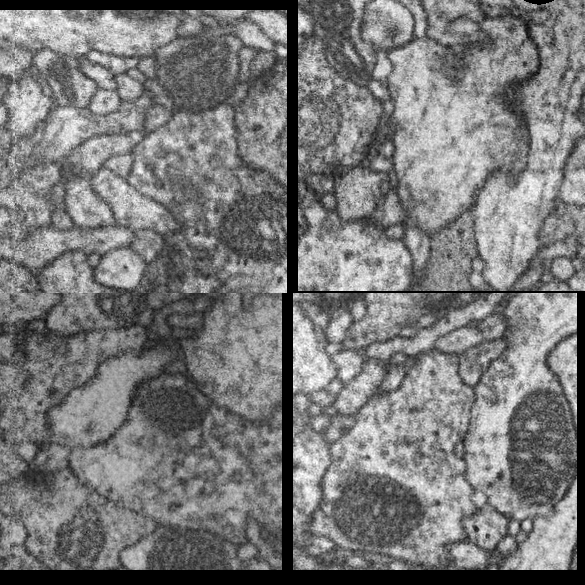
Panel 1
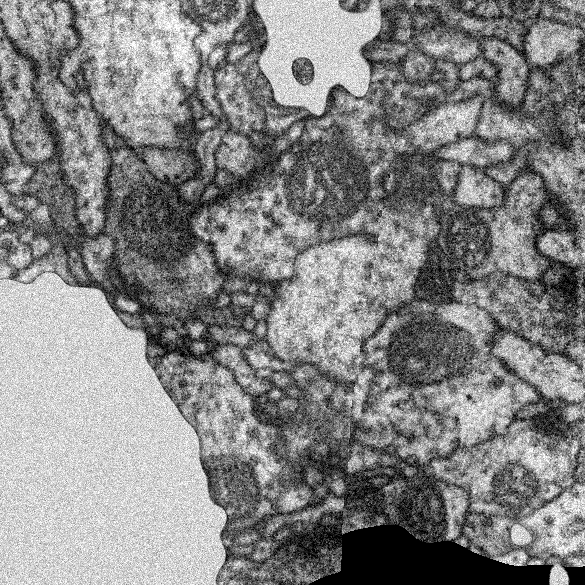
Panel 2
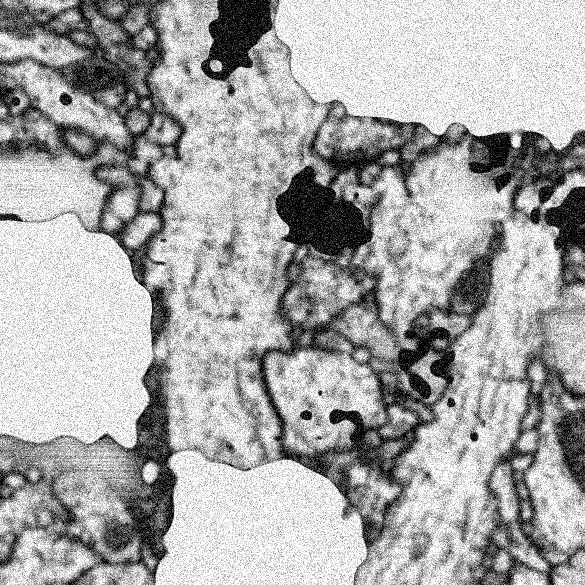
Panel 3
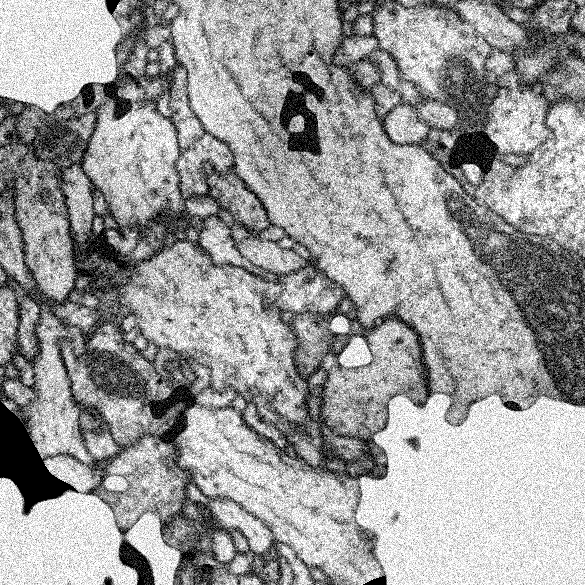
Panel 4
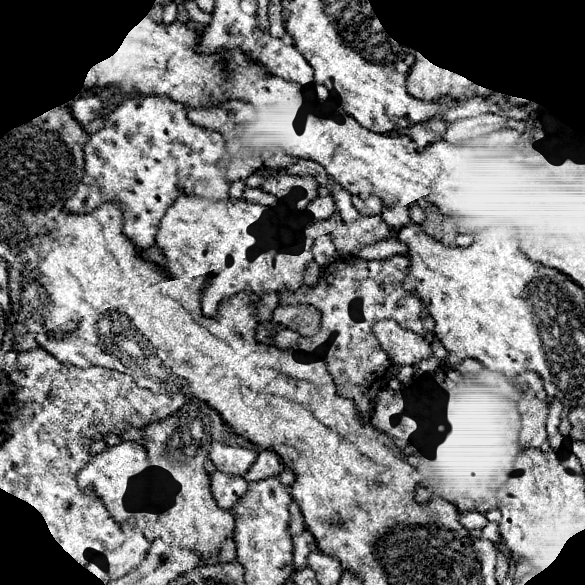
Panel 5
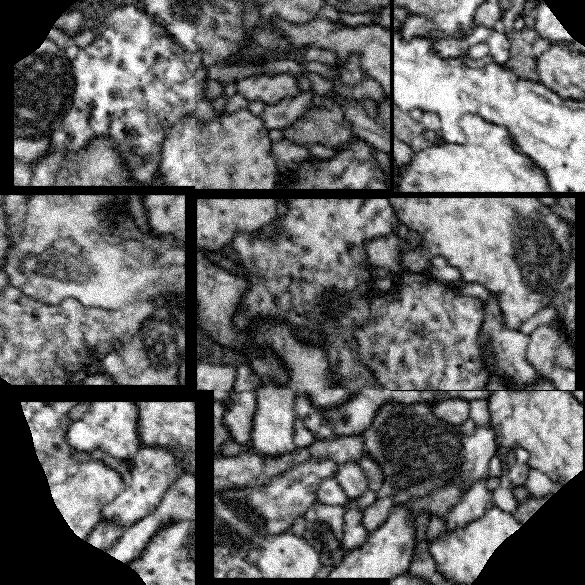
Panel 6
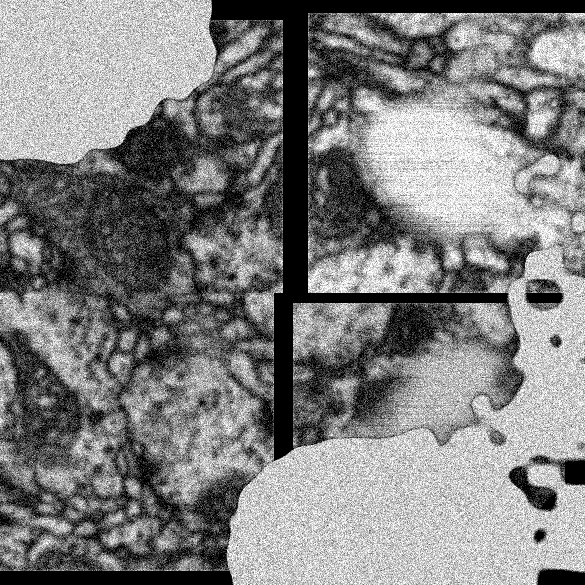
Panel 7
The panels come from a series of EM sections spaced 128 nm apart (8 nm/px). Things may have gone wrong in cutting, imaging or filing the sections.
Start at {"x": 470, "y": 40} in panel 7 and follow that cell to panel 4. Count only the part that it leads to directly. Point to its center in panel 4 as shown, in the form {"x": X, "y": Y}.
{"x": 355, "y": 48}

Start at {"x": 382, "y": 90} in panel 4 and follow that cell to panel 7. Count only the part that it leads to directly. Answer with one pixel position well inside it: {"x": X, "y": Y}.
{"x": 451, "y": 240}

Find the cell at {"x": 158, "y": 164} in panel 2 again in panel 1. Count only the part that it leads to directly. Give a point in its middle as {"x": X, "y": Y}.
{"x": 388, "y": 214}

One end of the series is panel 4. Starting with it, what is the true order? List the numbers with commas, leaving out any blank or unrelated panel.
4, 3, 5, 6, 1, 2, 7

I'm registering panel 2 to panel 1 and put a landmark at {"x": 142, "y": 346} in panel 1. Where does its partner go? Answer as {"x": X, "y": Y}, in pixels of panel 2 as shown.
{"x": 448, "y": 285}

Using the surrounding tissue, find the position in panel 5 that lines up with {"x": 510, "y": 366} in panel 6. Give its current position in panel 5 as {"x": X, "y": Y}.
{"x": 537, "y": 478}

